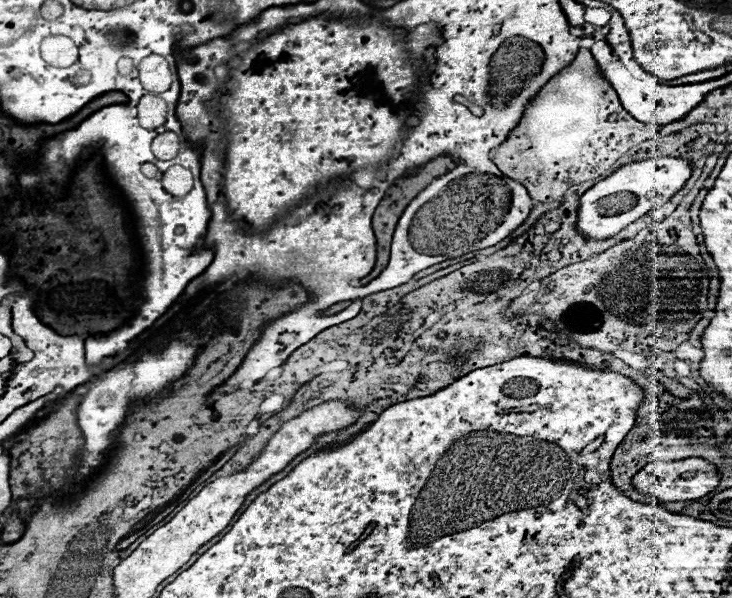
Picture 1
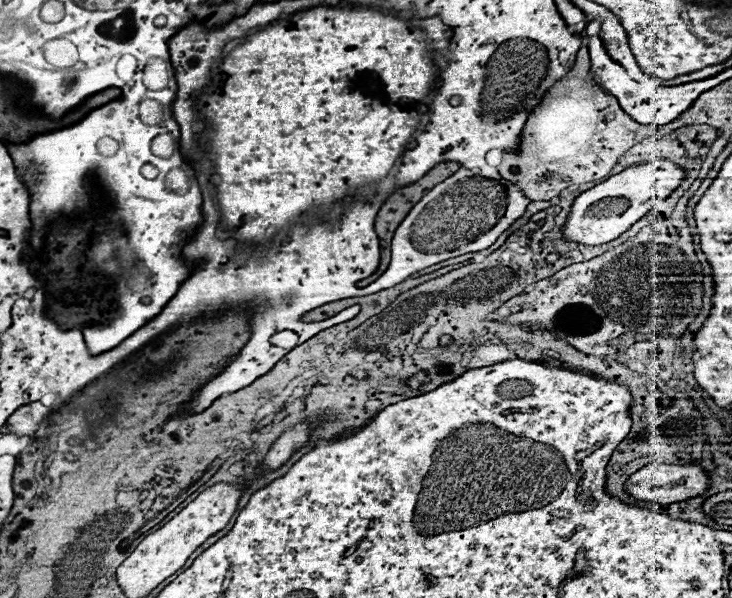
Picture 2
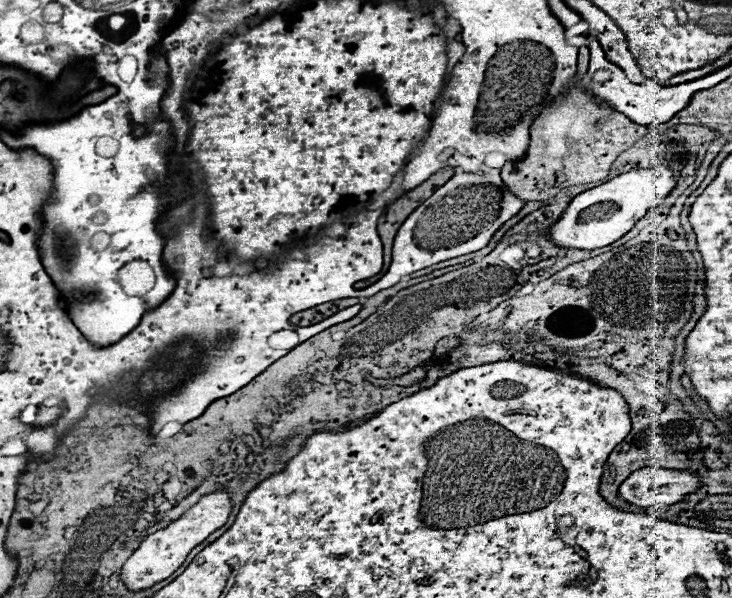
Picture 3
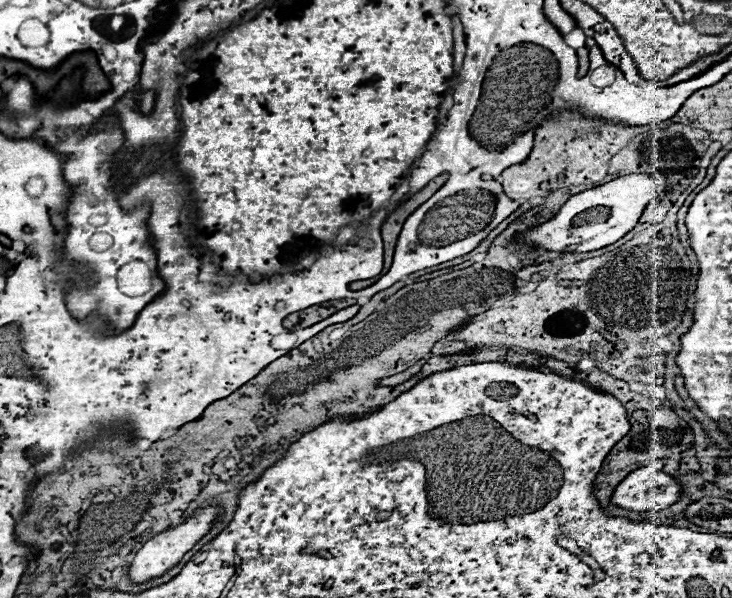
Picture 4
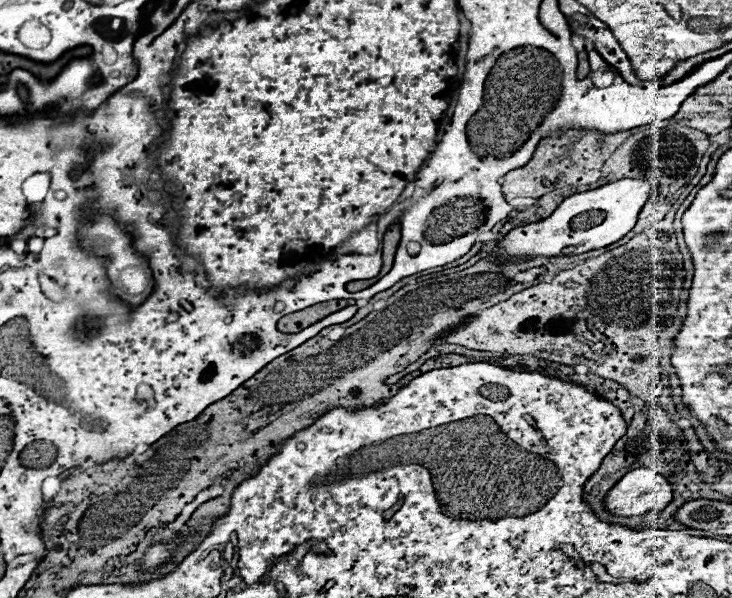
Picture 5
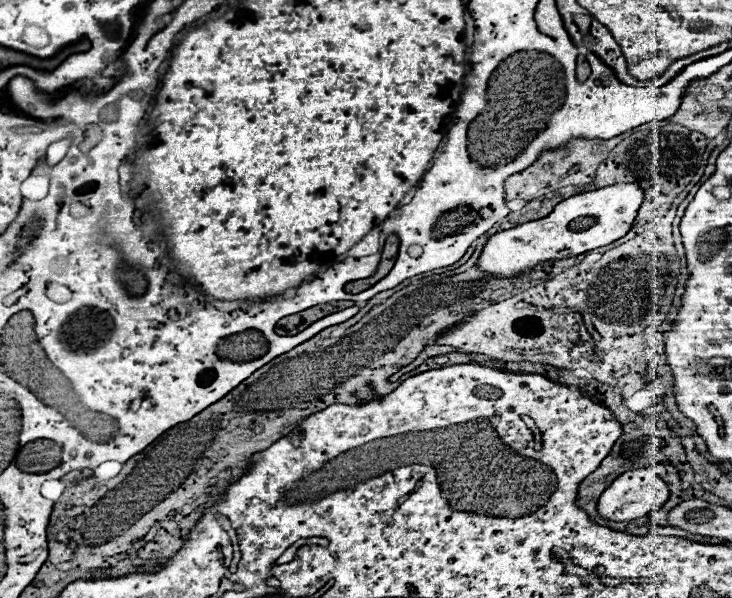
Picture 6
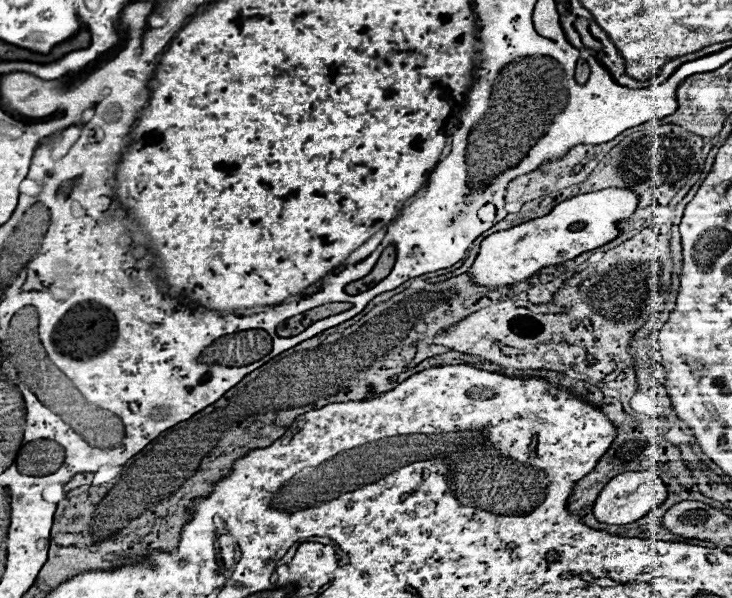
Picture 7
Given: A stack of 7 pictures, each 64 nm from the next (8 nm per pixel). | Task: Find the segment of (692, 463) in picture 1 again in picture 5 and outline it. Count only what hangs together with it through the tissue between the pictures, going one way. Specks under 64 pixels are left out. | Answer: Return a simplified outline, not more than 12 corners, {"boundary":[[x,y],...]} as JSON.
{"boundary":[[636,468],[606,494],[606,510],[642,516],[672,502],[672,484]]}

